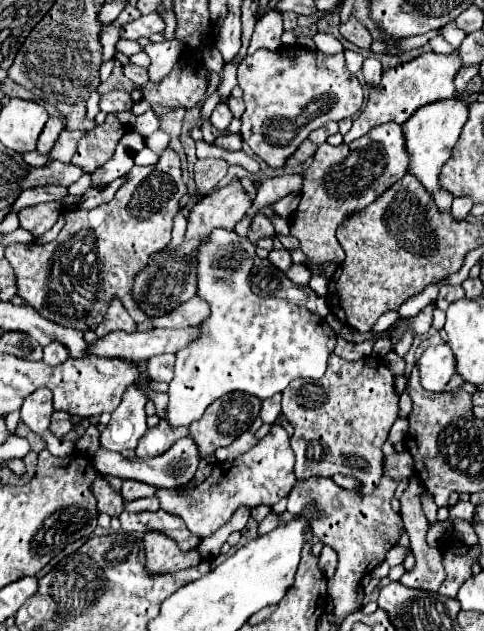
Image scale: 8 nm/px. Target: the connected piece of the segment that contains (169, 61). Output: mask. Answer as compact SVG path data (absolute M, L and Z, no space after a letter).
M179 39L161 41L161 43L149 43L143 51L151 57L149 81L159 83L175 67L175 63L183 57L185 43L179 41Z

